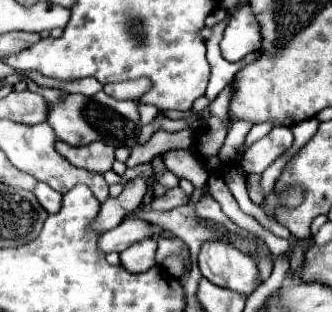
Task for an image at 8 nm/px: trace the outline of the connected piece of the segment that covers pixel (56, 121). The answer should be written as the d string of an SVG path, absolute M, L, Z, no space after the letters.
M99 92L93 98L81 94L67 94L61 104L49 104L47 122L55 130L57 138L71 146L85 146L97 140L111 146L133 146L139 140L141 132L137 104L131 100L115 100L105 92Z

